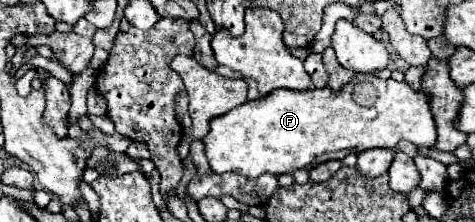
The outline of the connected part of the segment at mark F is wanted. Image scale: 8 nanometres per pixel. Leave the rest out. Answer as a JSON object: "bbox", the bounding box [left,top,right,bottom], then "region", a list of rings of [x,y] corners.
{"bbox":[202,74,436,178],"region":[[[372,74],[354,76],[342,90],[332,88],[312,88],[304,92],[292,90],[272,90],[270,94],[244,102],[236,110],[214,118],[210,122],[210,132],[202,140],[206,146],[206,158],[214,172],[236,172],[248,178],[260,174],[284,174],[298,168],[312,168],[328,160],[342,160],[348,154],[360,154],[370,148],[396,148],[400,140],[412,142],[416,148],[432,148],[436,144],[436,124],[430,112],[430,96],[420,88],[414,90],[406,82],[380,80]]]}

